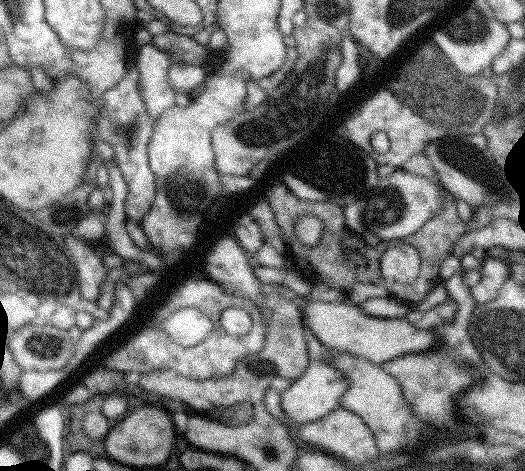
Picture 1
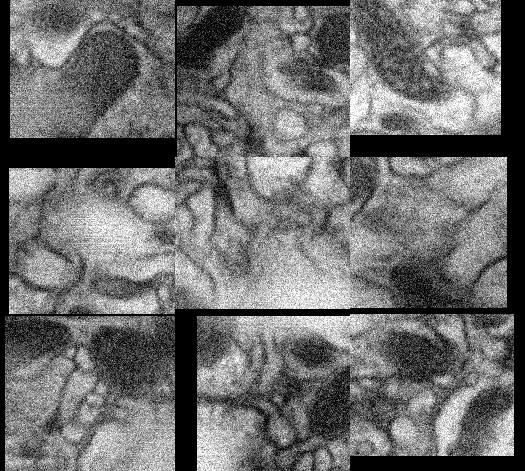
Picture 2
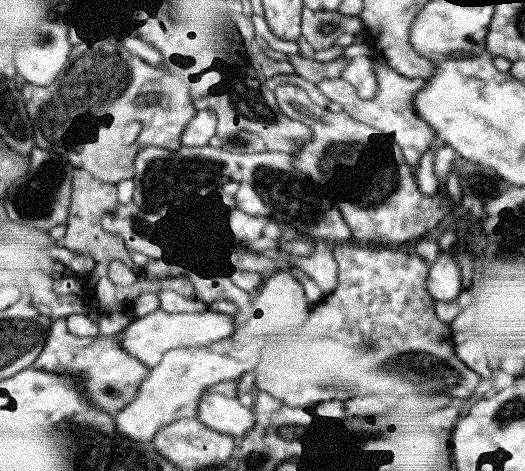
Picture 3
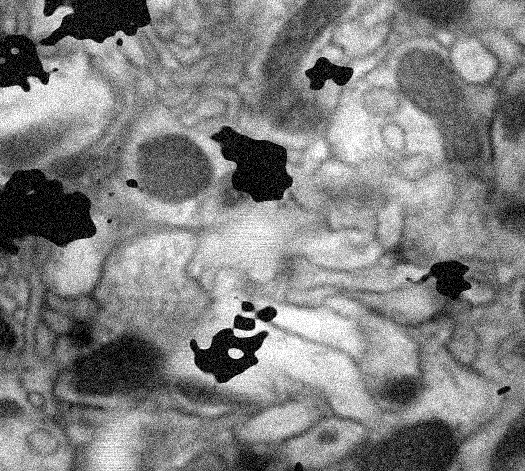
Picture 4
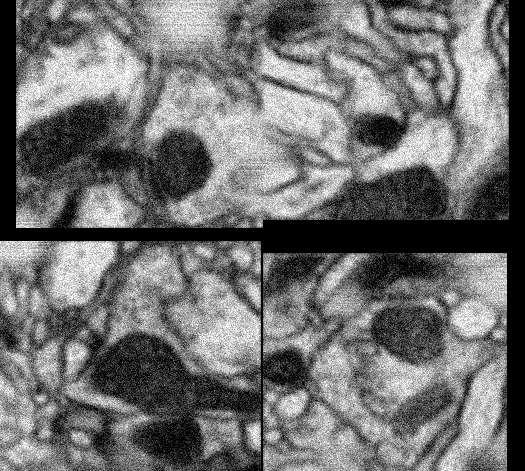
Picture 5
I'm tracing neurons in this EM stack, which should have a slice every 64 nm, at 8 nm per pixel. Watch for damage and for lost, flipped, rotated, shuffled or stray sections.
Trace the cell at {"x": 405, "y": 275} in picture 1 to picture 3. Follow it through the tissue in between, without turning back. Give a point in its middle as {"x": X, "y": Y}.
{"x": 119, "y": 273}

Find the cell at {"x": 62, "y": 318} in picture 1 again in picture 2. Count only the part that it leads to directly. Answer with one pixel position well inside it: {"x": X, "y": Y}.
{"x": 323, "y": 461}

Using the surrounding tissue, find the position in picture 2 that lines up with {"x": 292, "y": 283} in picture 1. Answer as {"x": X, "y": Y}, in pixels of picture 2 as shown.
{"x": 48, "y": 457}

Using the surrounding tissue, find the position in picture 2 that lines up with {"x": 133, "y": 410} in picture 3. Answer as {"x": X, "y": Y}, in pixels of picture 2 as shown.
{"x": 463, "y": 250}

